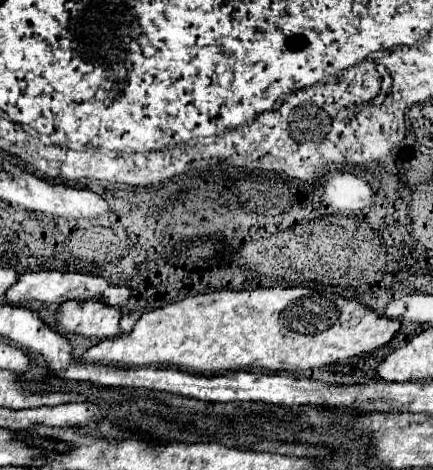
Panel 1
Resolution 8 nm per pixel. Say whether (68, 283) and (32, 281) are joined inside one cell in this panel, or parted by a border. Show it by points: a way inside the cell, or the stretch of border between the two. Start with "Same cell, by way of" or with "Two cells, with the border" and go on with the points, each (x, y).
Same cell, by way of (50, 281)

